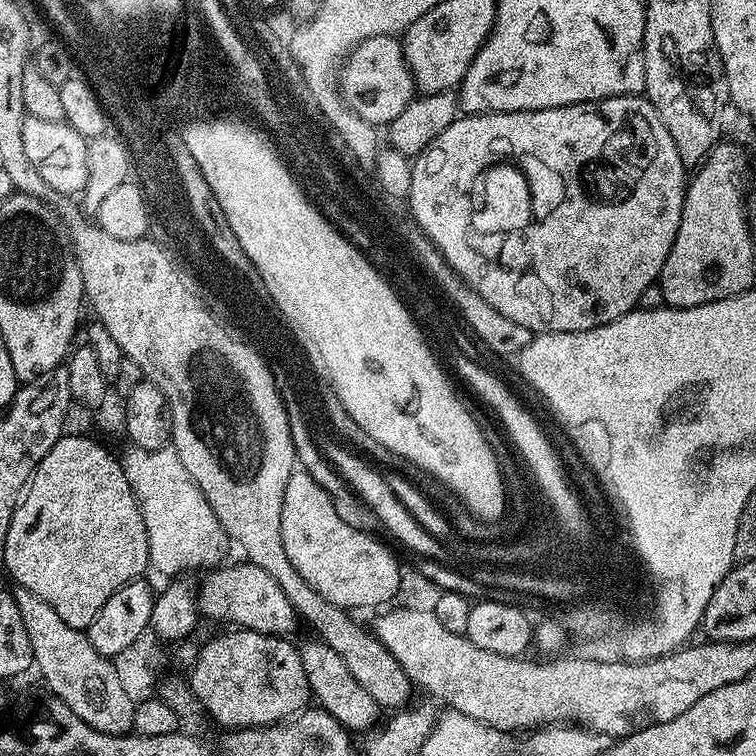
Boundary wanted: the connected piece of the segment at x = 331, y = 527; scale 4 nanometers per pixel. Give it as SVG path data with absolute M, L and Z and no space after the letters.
M308 472L292 473L282 498L282 546L286 546L286 558L294 562L294 570L302 574L310 587L339 608L379 609L391 605L400 590L402 564L392 557L386 545L364 531L363 527L346 526L338 518L334 502Z

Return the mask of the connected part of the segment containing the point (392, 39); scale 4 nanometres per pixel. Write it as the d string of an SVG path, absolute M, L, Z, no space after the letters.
M396 36L366 38L349 52L340 69L338 87L344 103L352 107L354 114L368 126L387 126L406 110L417 91L412 71L404 57L404 45Z

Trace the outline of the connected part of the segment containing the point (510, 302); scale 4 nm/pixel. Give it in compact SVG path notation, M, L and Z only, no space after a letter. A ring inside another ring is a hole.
M647 95L615 96L605 100L597 100L591 104L571 104L533 112L482 112L479 114L464 114L454 121L430 146L411 161L410 190L408 195L416 212L413 225L426 237L427 243L433 249L441 252L443 263L447 264L465 284L471 286L478 295L498 310L498 314L506 314L510 322L518 322L518 326L526 326L534 334L583 334L591 328L603 328L615 320L623 320L626 313L633 311L639 305L646 286L657 283L660 271L666 262L666 254L670 254L670 246L674 246L674 238L678 234L678 222L682 222L682 206L684 205L684 190L686 187L686 169L678 154L678 146L674 146L674 138L670 138L670 130L660 123L660 115ZM488 152L508 154L508 162L516 168L516 174L524 180L528 192L528 218L520 228L510 230L494 230L482 232L476 228L476 216L484 210L486 198L470 198L470 202L462 200L462 180L464 172L468 172L468 158ZM584 164L597 164L598 167L608 167L610 175L616 179L616 184L622 191L628 192L625 200L616 200L613 204L603 204L600 200L590 200L584 184L580 181L580 171Z

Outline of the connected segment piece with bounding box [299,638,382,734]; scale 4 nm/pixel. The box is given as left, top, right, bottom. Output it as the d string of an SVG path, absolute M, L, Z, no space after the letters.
M311 639L299 645L302 670L306 670L306 682L311 699L325 712L329 712L343 728L347 728L349 733L364 734L377 727L382 716L380 704L374 702L370 694L366 694L366 689L352 677L346 662L342 662L337 652L330 650L330 646L326 646L323 640Z

